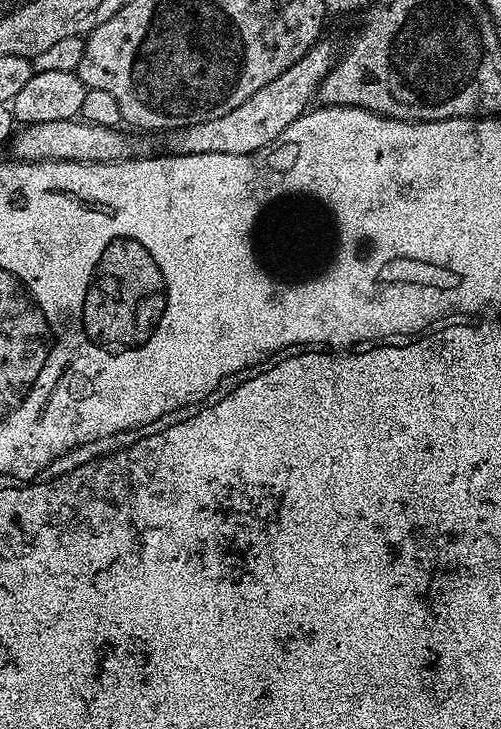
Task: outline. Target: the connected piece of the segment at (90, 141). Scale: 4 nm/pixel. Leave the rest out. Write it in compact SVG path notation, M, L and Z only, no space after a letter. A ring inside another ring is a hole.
M79 118L62 122L38 122L25 124L11 137L10 149L17 161L69 160L109 164L119 160L134 160L145 155L144 144L136 136L127 136L120 128L94 126ZM20 132L20 133L19 133Z

